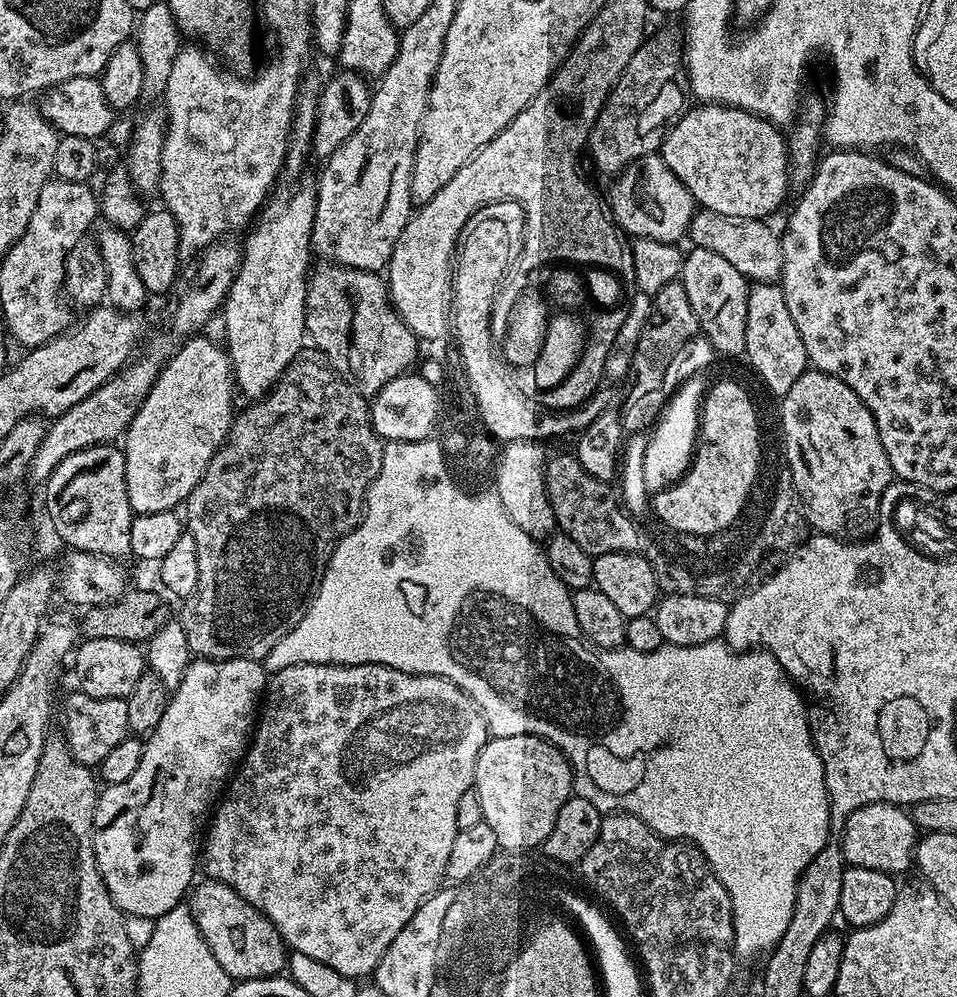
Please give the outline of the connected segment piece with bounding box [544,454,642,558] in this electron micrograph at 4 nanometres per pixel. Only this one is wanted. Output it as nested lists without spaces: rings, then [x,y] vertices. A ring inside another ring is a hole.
[[[575,455],[556,456],[553,460],[551,457],[544,465],[544,477],[557,529],[574,538],[574,542],[578,542],[586,554],[595,558],[615,552],[641,551],[637,521],[626,511],[617,493],[612,493],[613,485],[594,478],[594,474],[587,472],[576,461]]]

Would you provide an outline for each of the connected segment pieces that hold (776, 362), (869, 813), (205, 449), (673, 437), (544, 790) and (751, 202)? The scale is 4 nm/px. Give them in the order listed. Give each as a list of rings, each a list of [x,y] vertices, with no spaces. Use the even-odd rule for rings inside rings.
[[[753,283],[748,290],[746,302],[746,322],[744,323],[744,356],[752,363],[754,371],[760,375],[760,380],[776,395],[782,398],[804,372],[809,371],[806,347],[802,336],[790,316],[786,298],[779,283]]]
[[[867,804],[846,818],[846,826],[838,833],[838,840],[845,865],[897,874],[913,867],[918,829],[911,815],[901,805]]]
[[[197,334],[191,338],[185,339],[183,343],[177,347],[176,351],[168,357],[168,362],[164,365],[164,369],[158,374],[158,378],[154,382],[150,394],[146,394],[146,398],[142,402],[138,414],[134,414],[128,431],[125,432],[122,437],[122,447],[124,457],[126,458],[126,490],[128,491],[133,513],[150,515],[179,509],[181,505],[187,501],[188,495],[194,490],[194,486],[198,486],[198,482],[206,474],[206,470],[210,466],[214,454],[224,445],[224,440],[227,438],[229,430],[232,429],[232,421],[234,419],[234,411],[232,412],[232,392],[234,396],[232,362],[228,359],[227,351],[225,351],[221,345],[219,348],[214,341],[207,340],[206,337],[207,335]]]
[[[693,378],[685,381],[675,390],[667,401],[662,415],[656,420],[649,435],[649,445],[646,448],[646,486],[649,493],[655,494],[675,484],[688,470],[692,462],[694,449],[698,443],[698,421],[702,411],[702,401],[706,395],[705,385]]]
[[[540,736],[491,737],[482,746],[472,779],[482,805],[483,824],[494,830],[501,849],[543,845],[558,810],[573,795],[572,767],[556,747]]]
[[[703,102],[689,107],[664,132],[659,155],[678,174],[705,212],[730,214],[730,218],[763,220],[788,196],[790,165],[785,133],[769,120],[725,104]]]

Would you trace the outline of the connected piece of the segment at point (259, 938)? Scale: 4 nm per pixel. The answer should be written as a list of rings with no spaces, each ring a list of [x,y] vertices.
[[[211,878],[197,883],[187,897],[187,907],[192,909],[192,917],[206,942],[210,954],[218,961],[218,966],[226,970],[232,981],[264,980],[267,976],[278,976],[285,971],[289,949],[278,930],[246,898],[242,898],[228,884]]]

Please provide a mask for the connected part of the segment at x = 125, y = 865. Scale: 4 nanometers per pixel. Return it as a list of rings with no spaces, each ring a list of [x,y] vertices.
[[[193,659],[189,663],[182,682],[171,693],[166,706],[166,714],[162,714],[162,722],[158,722],[158,726],[153,732],[147,733],[144,740],[142,762],[138,762],[138,770],[134,770],[134,774],[130,774],[130,778],[126,778],[126,782],[109,784],[99,793],[94,822],[92,823],[94,858],[98,862],[98,870],[102,874],[102,882],[106,882],[106,890],[110,894],[110,898],[119,906],[125,916],[150,916],[155,918],[177,907],[189,895],[194,884],[192,875],[195,874],[196,868],[198,872],[198,857],[202,852],[202,837],[205,835],[206,825],[209,823],[230,777],[237,771],[240,761],[244,759],[244,754],[248,750],[250,737],[253,735],[254,725],[258,720],[258,709],[261,707],[262,693],[265,688],[266,673],[261,661]]]

